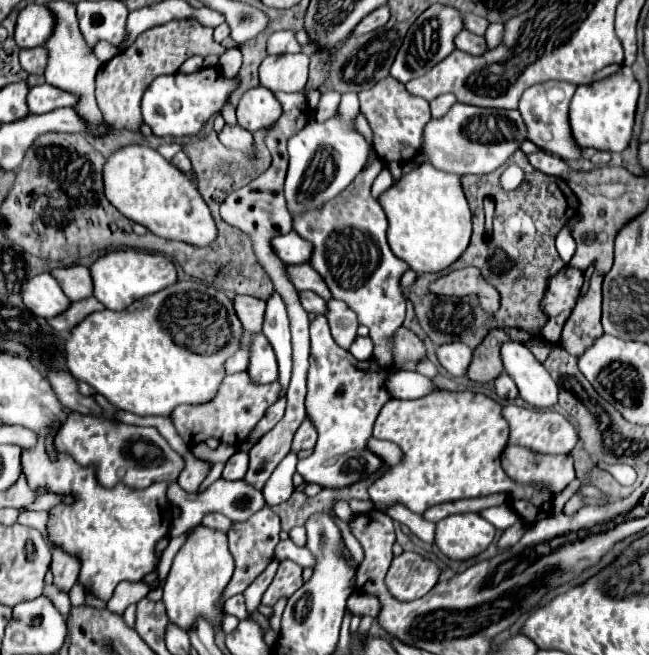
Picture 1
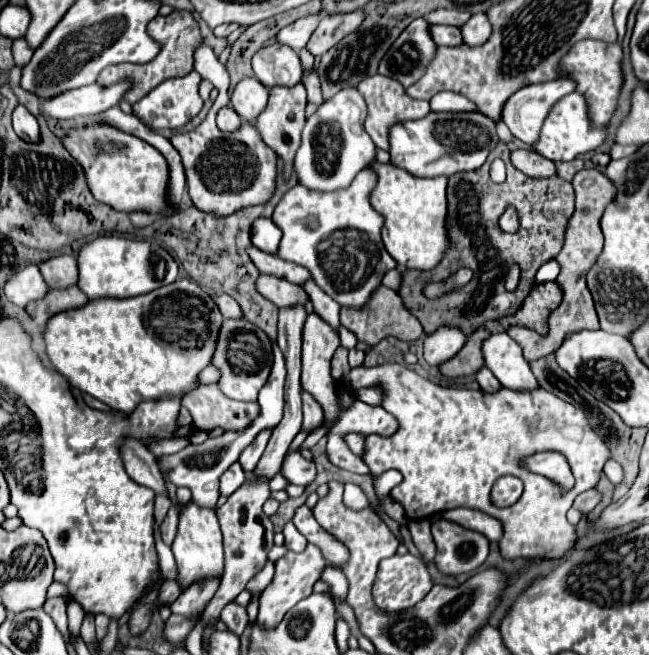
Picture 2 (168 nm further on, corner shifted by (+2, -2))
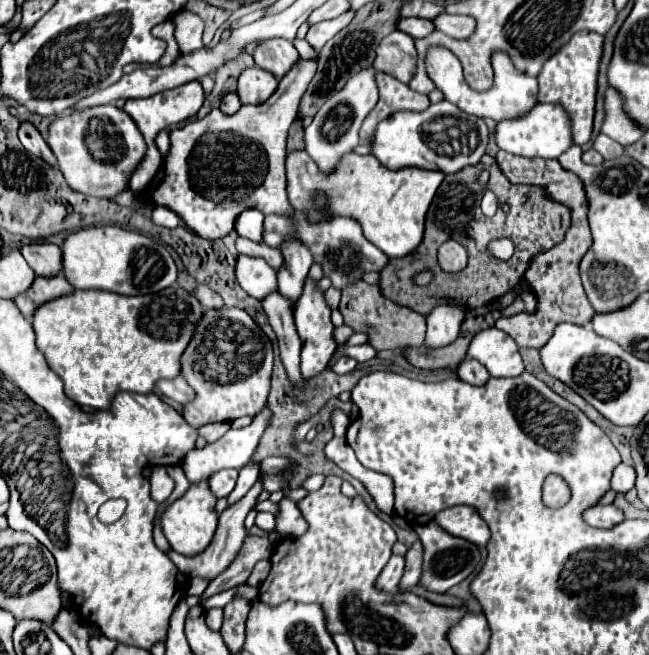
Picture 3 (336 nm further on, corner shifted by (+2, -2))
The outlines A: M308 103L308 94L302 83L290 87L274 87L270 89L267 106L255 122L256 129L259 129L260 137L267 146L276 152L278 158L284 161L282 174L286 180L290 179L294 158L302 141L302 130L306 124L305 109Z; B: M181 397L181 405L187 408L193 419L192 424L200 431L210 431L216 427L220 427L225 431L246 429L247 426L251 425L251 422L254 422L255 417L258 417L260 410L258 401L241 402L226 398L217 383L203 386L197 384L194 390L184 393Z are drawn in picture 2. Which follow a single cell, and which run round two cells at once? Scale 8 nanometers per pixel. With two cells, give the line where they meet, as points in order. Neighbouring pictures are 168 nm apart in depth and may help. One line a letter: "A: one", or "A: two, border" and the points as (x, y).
A: one
B: one

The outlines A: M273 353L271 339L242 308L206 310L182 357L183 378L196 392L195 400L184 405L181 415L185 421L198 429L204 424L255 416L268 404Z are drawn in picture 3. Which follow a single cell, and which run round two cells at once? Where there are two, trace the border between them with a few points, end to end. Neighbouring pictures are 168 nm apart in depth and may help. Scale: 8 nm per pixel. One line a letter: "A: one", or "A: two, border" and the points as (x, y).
A: one

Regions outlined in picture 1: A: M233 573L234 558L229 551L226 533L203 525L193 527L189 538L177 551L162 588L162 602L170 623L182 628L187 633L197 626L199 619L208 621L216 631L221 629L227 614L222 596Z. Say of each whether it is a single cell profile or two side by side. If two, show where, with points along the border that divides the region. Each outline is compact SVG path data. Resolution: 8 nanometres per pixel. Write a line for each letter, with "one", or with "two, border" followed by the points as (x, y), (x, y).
A: one

